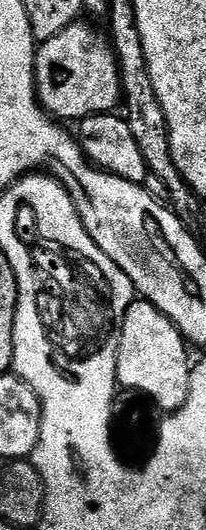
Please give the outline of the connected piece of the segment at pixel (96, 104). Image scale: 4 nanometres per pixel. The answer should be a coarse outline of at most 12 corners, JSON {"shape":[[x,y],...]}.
{"shape":[[68,25],[36,48],[38,102],[59,122],[124,100],[111,37]]}

